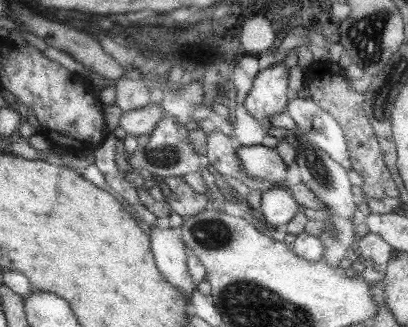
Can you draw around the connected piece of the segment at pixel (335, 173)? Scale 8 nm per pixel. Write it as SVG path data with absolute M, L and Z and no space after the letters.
M286 130L286 136L280 140L287 141L294 147L296 151L295 162L300 172L299 180L325 207L325 213L318 216L319 220L324 223L322 234L317 236L324 246L324 255L321 262L327 263L330 267L338 268L342 258L346 256L346 252L349 252L348 248L356 244L353 220L354 212L357 212L358 206L352 200L354 196L352 196L352 188L350 188L350 180L348 180L346 169L334 161L322 147L310 142L308 136L302 134L302 132L296 135L296 132Z

